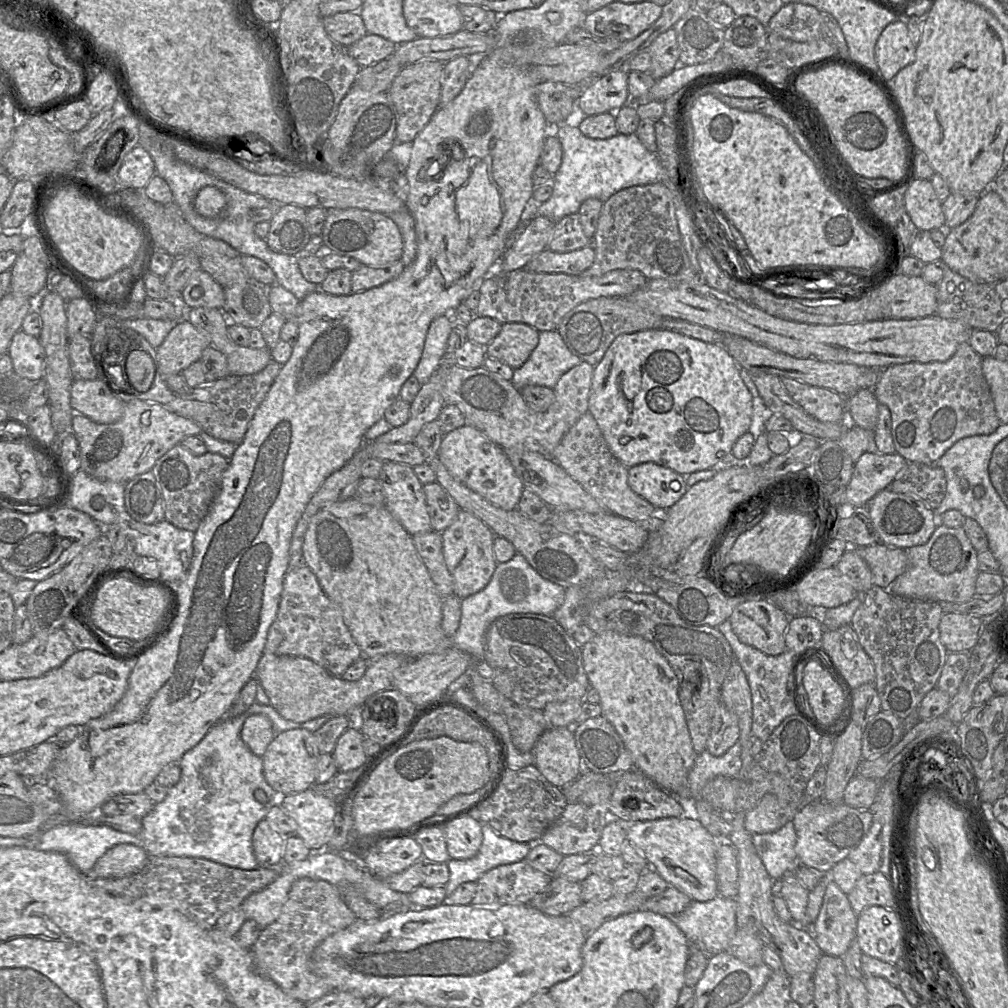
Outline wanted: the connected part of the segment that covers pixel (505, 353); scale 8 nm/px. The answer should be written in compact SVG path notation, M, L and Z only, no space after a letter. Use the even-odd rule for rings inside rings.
M502 324L497 336L485 347L486 356L516 370L527 361L538 340L539 332L526 324Z

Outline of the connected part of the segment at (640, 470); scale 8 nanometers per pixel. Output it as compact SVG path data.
M653 462L628 468L628 485L658 511L667 511L688 488L681 474Z

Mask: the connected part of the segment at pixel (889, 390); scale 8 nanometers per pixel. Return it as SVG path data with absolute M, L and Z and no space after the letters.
M968 342L943 362L908 362L881 369L872 391L891 413L896 453L908 463L935 465L955 442L972 435L989 435L1001 422L982 372L982 359Z

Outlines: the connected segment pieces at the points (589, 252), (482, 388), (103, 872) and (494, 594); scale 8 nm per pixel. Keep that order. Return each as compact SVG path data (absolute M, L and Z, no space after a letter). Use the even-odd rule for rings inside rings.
M592 244L566 253L556 253L546 248L531 259L524 269L536 273L580 275L594 260L595 251Z
M581 361L561 376L553 393L554 403L545 411L533 410L522 398L511 381L480 366L466 369L451 363L443 387L445 405L456 405L465 418L465 424L476 428L503 449L522 449L551 457L569 429L588 412L593 367Z
M118 844L106 851L96 862L88 877L121 878L141 871L150 856L138 846Z
M516 553L509 561L497 563L489 583L479 592L461 599L459 627L451 638L451 645L470 655L475 663L484 660L486 632L497 618L515 613L537 613L552 616L565 600L565 588L544 579L521 554Z

